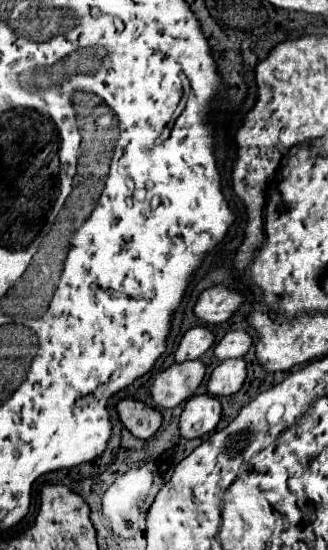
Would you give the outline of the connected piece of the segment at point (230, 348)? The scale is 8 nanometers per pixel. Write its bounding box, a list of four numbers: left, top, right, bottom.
[215,331,253,359]

